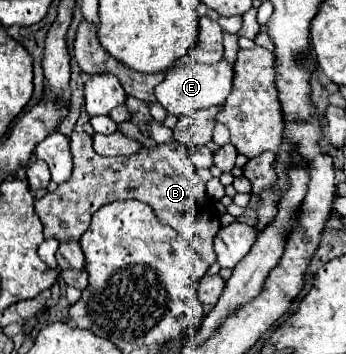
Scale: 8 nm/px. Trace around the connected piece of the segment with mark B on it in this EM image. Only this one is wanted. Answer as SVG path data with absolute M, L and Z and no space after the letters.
M76 128L70 136L74 170L68 182L60 184L54 192L36 200L36 214L44 224L44 236L56 238L58 242L80 242L82 234L90 226L92 214L104 204L116 200L142 200L150 204L160 222L176 228L190 246L208 264L216 262L212 250L212 238L220 230L220 220L212 200L206 194L206 182L196 176L196 168L190 160L190 150L180 142L160 144L156 148L142 148L132 156L100 156L92 148L92 138Z

